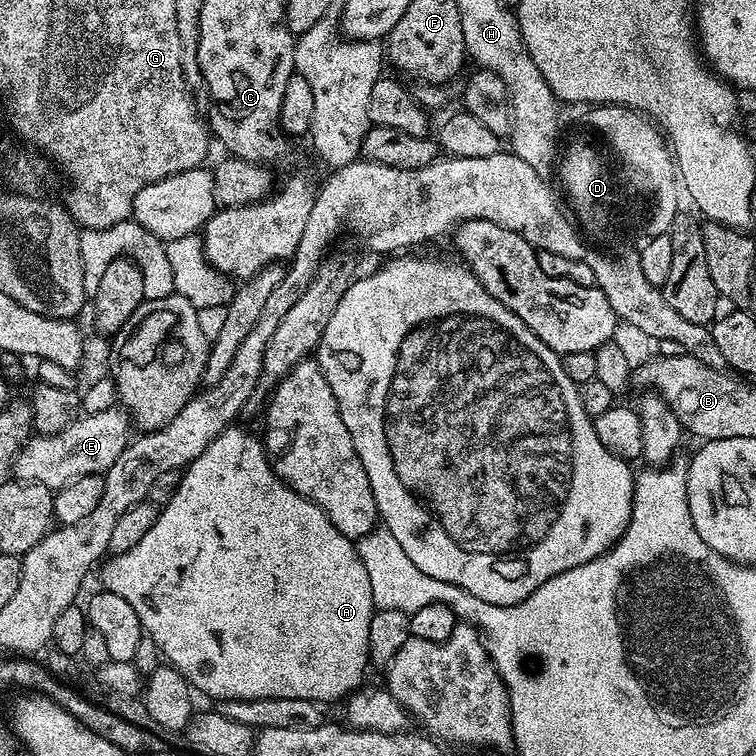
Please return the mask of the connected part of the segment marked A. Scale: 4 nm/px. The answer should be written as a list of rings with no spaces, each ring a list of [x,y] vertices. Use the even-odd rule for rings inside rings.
[[[229,426],[226,431],[218,434],[216,438],[208,446],[206,450],[198,458],[194,458],[189,462],[187,467],[179,473],[176,481],[176,488],[172,492],[168,500],[156,513],[156,521],[154,526],[150,526],[150,530],[146,530],[146,534],[142,534],[142,538],[134,546],[130,546],[130,550],[125,552],[117,552],[111,558],[103,561],[104,569],[100,572],[100,580],[103,591],[119,594],[122,598],[126,598],[126,602],[130,602],[130,606],[134,606],[134,614],[138,614],[140,625],[144,627],[144,631],[150,638],[154,638],[154,642],[160,648],[161,657],[173,668],[188,680],[193,689],[197,693],[200,692],[204,696],[213,696],[213,701],[221,700],[253,700],[254,698],[306,698],[307,700],[315,700],[317,702],[325,702],[324,700],[343,701],[349,694],[357,691],[365,683],[364,671],[370,668],[368,659],[368,643],[370,642],[370,618],[374,611],[372,603],[372,595],[370,594],[370,578],[366,578],[366,566],[362,566],[362,558],[358,554],[355,543],[348,537],[340,533],[334,526],[334,522],[330,522],[330,518],[319,508],[314,502],[310,502],[302,494],[298,494],[288,484],[284,484],[272,473],[272,467],[268,464],[268,458],[264,451],[264,446],[259,435],[251,436],[244,428],[236,428],[237,426]]]

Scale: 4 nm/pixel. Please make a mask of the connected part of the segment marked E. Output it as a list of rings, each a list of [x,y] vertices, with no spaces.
[[[119,406],[102,410],[102,414],[81,415],[58,434],[33,435],[17,454],[12,465],[12,476],[25,484],[41,484],[55,490],[66,487],[78,478],[103,474],[122,454],[133,432],[134,425],[127,411]]]

